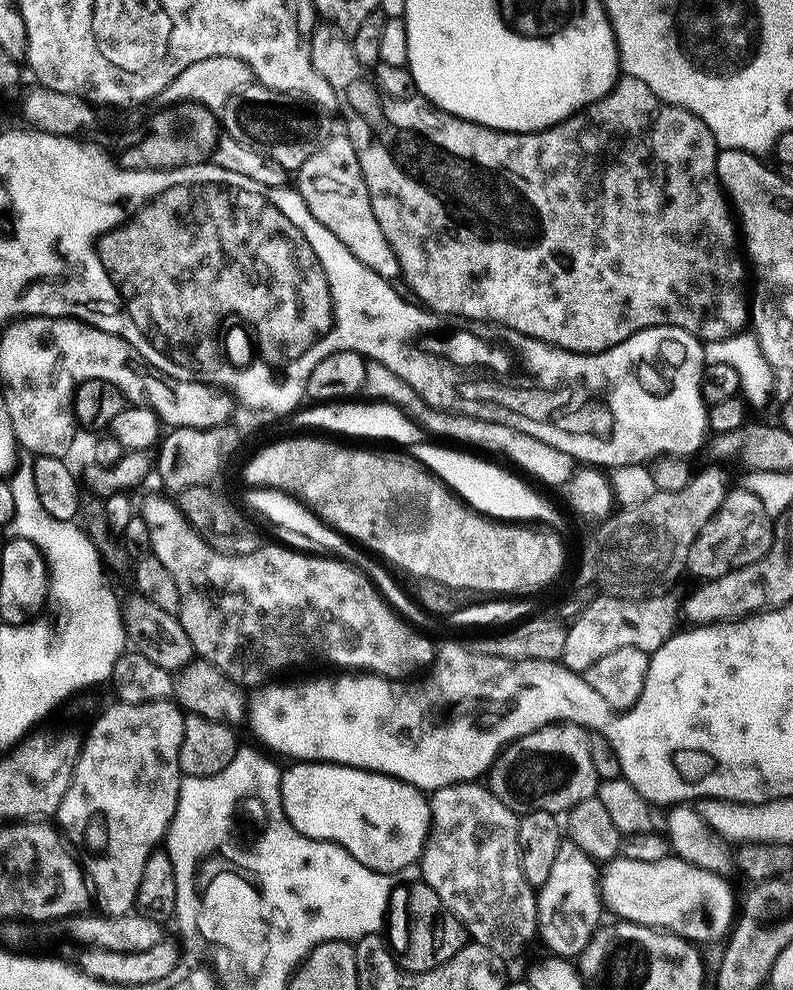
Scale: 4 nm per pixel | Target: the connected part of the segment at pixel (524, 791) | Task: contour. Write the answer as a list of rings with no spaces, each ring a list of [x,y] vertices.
[[[557,722],[547,724],[530,734],[520,736],[512,743],[504,745],[496,756],[495,762],[486,773],[486,786],[511,812],[550,812],[567,813],[578,802],[595,796],[597,786],[596,771],[590,758],[590,742],[588,732],[576,724]]]

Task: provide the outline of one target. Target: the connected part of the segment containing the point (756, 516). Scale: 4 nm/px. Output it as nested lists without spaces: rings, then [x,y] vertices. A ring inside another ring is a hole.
[[[737,486],[733,492],[725,491],[724,501],[706,526],[702,526],[698,538],[694,538],[694,546],[690,546],[687,571],[700,576],[701,581],[716,580],[742,566],[756,564],[770,550],[773,527],[773,517],[749,488]]]

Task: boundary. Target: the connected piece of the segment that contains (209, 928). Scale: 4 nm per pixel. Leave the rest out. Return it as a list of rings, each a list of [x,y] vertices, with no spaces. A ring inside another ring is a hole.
[[[241,747],[236,753],[236,757],[222,770],[213,776],[190,776],[180,781],[180,797],[176,813],[172,823],[168,825],[168,835],[166,837],[166,851],[174,862],[174,874],[176,881],[185,886],[199,886],[201,894],[201,933],[209,945],[217,944],[217,949],[236,952],[234,962],[239,962],[244,970],[249,969],[248,956],[264,956],[264,970],[268,969],[268,952],[248,952],[248,948],[272,948],[272,964],[297,964],[311,954],[319,944],[324,944],[327,940],[347,940],[355,942],[363,936],[377,935],[385,927],[388,914],[388,899],[392,897],[394,887],[393,877],[386,872],[375,872],[362,862],[358,862],[350,855],[346,849],[339,844],[333,844],[331,840],[312,840],[308,836],[303,836],[286,818],[284,807],[282,806],[282,790],[280,789],[281,769],[276,768],[276,764],[263,751],[255,752],[252,748]]]

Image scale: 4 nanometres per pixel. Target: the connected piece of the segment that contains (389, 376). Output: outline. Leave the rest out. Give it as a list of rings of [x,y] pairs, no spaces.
[[[379,366],[373,367],[366,374],[363,395],[373,401],[384,401],[399,406],[424,429],[425,433],[449,436],[452,440],[461,440],[464,444],[473,444],[474,447],[485,448],[488,452],[497,452],[498,455],[513,460],[517,469],[525,468],[530,475],[537,476],[544,484],[563,486],[573,474],[574,461],[572,457],[562,454],[562,450],[554,450],[554,446],[546,446],[546,442],[538,442],[538,438],[530,438],[530,434],[522,434],[522,430],[514,430],[498,422],[486,422],[473,416],[462,416],[432,408],[413,388],[409,388],[398,374]]]

